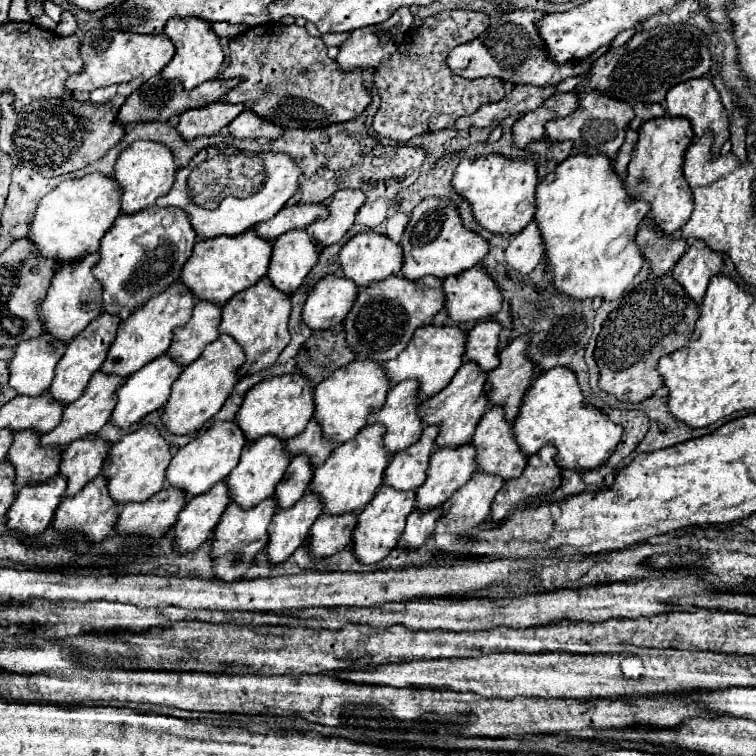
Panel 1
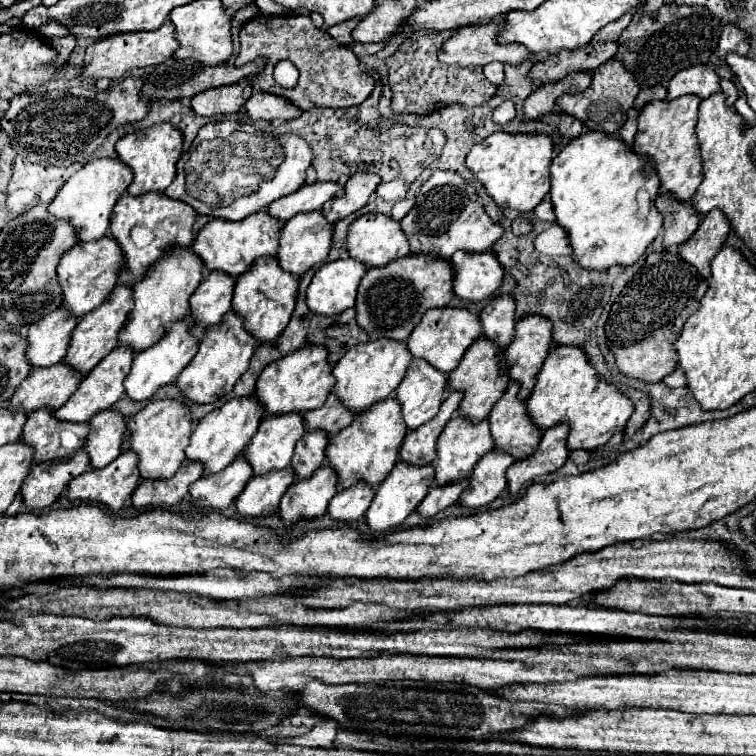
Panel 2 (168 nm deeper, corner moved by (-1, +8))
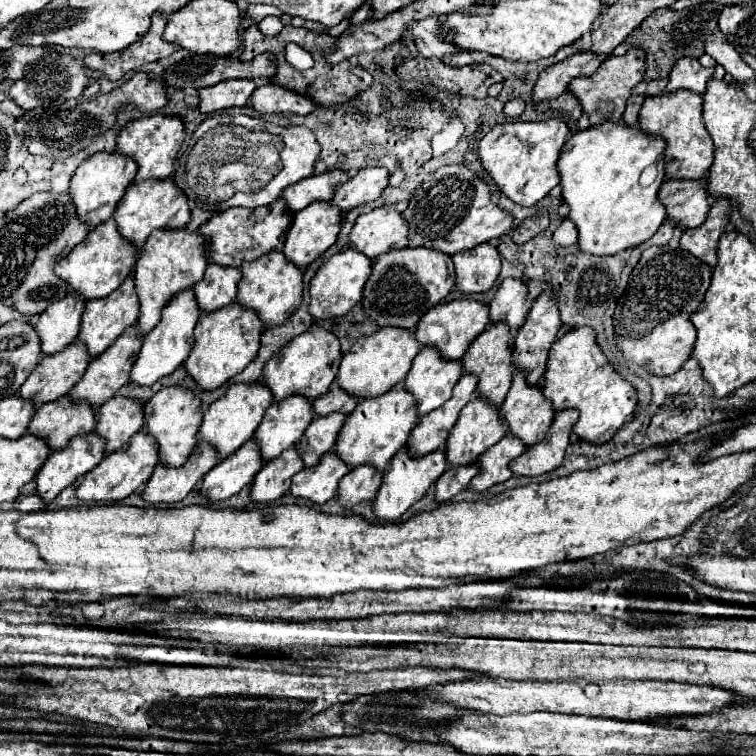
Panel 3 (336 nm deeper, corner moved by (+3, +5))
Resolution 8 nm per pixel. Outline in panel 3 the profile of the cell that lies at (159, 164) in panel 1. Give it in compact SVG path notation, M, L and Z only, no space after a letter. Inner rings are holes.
M147 115L137 121L127 123L121 129L121 133L117 137L117 151L125 153L139 165L135 181L147 181L147 179L163 181L163 179L171 177L173 165L175 165L175 159L177 159L177 153L179 153L183 141L185 141L185 127L179 117Z

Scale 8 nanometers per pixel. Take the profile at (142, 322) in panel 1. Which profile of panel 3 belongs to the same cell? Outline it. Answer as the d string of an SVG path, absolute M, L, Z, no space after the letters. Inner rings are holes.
M187 229L175 231L153 231L141 249L135 263L135 289L139 295L139 319L137 329L141 335L147 335L161 319L163 307L181 291L191 289L197 281L203 279L207 267L205 245L199 233L189 233Z

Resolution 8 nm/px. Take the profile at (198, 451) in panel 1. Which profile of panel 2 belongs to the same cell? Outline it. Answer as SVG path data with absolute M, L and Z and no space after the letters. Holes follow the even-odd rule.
M255 396L231 398L221 408L215 408L205 418L201 418L191 434L191 442L185 448L189 460L199 460L205 464L205 472L221 472L227 468L249 444L263 418L263 406Z

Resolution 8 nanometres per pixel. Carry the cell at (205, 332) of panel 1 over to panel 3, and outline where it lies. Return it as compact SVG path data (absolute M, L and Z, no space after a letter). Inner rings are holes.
M207 265L205 277L193 287L197 305L203 313L217 311L235 301L237 283L241 279L241 271L235 267Z

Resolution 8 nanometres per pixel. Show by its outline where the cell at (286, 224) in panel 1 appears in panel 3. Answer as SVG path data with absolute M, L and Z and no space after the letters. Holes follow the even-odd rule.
M339 169L325 171L321 175L313 175L295 185L289 185L283 191L283 199L287 203L287 209L297 213L315 201L331 201L337 185L345 181L347 181L345 171L339 171Z

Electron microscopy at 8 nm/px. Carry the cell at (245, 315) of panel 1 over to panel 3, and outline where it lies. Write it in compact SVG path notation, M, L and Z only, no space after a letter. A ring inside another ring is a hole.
M273 249L271 253L263 255L261 259L249 261L241 265L241 281L239 281L239 293L237 303L253 309L263 327L277 327L277 323L285 323L293 311L301 305L301 293L303 293L303 273L293 263L289 263L279 249Z

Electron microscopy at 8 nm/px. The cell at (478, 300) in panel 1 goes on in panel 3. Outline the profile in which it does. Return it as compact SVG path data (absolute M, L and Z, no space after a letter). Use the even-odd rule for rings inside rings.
M481 243L469 251L453 255L457 281L455 287L461 293L489 291L501 271L501 257L491 243Z

